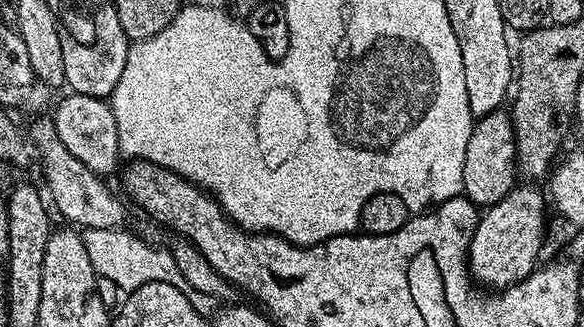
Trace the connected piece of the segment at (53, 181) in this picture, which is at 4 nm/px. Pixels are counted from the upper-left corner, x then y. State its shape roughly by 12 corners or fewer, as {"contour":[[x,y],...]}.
{"contour":[[52,120],[28,132],[64,221],[124,227],[126,203],[63,146]]}

